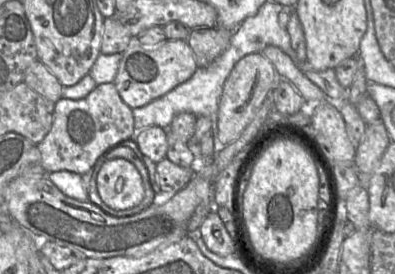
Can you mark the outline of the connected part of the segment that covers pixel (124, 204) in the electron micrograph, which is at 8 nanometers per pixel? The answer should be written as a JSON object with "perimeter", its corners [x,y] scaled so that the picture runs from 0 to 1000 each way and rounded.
{"perimeter":[[[309,569],[268,584],[243,646],[251,715],[281,763],[329,763],[352,748],[365,723],[357,635]]]}

